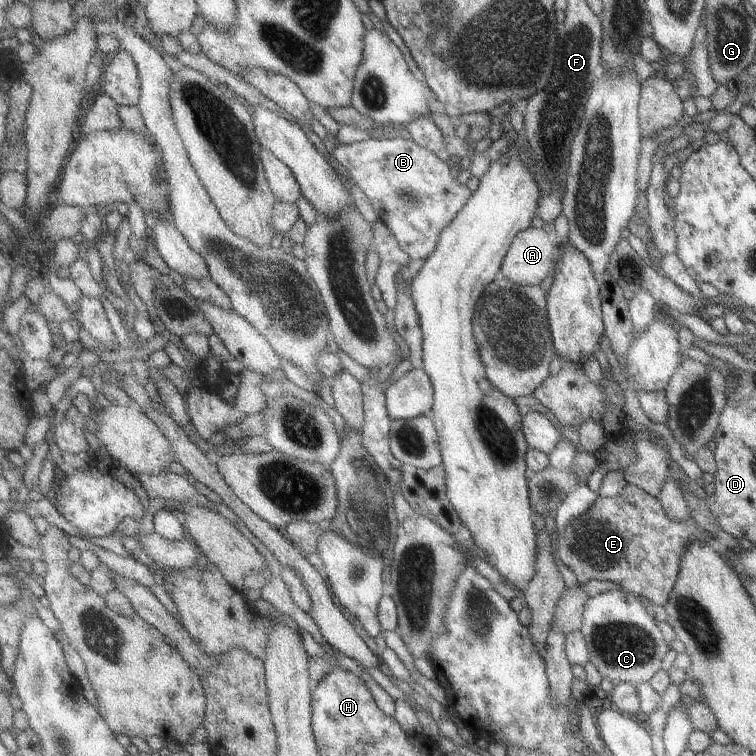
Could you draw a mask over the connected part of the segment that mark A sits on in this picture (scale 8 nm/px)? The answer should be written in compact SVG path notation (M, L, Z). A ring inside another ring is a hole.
M525 228L511 244L501 276L514 284L538 285L552 272L559 244L540 228Z

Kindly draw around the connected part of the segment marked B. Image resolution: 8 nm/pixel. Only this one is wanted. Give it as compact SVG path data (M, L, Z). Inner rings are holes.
M375 134L354 144L342 144L338 140L334 158L348 169L353 182L370 199L378 219L384 220L390 226L390 230L400 241L400 246L404 248L404 252L410 254L412 260L427 260L435 254L443 232L455 222L456 217L467 206L468 199L474 194L468 184L462 184L458 177L454 177L450 170L453 166L449 161L444 161L435 152L422 148L413 138L402 138L399 134L394 134L392 138Z

